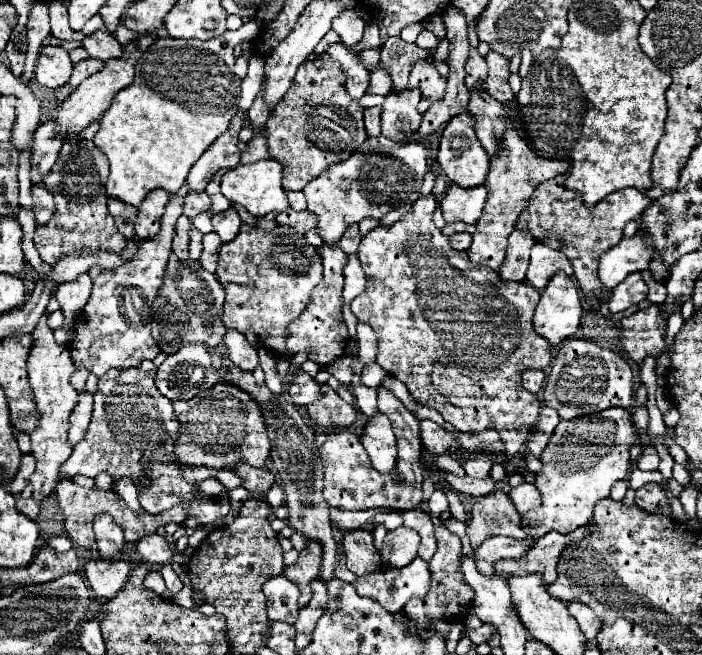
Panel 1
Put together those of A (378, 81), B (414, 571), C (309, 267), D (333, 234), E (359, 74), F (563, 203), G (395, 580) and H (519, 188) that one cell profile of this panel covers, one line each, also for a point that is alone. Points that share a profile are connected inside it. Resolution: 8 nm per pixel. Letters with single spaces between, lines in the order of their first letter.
A
B G
C
D
E
F
H

